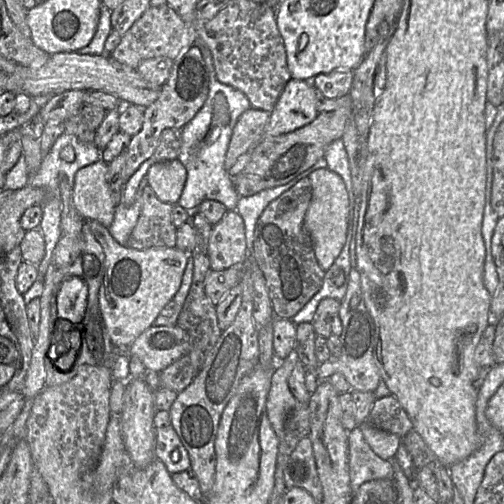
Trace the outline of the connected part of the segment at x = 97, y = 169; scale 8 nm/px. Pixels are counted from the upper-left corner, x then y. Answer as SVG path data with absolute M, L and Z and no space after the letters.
M99 159L79 169L74 178L73 202L83 219L93 219L105 227L114 220L116 206L108 182L108 163Z

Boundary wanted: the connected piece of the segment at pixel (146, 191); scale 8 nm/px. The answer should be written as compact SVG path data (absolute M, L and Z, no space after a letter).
M150 185L141 190L141 212L126 246L143 250L176 247L177 228L172 223L173 205L160 201Z

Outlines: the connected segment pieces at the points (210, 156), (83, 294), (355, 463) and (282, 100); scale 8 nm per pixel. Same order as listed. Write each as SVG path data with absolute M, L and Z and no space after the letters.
M196 42L196 45L200 48L205 61L210 84L205 103L196 115L182 128L182 145L178 159L186 168L187 179L177 203L189 212L190 217L195 211L198 211L198 206L204 200L216 200L223 203L228 211L236 210L245 224L246 246L249 255L253 247L257 221L265 208L301 179L308 178L317 169L327 168L328 164L326 159L322 157L315 165L285 185L265 189L252 196L240 197L235 190L233 178L224 167L224 162L233 128L240 115L250 108L251 104L243 92L232 86L223 84L217 79L211 51L201 42Z
M72 276L65 279L56 295L58 318L79 324L84 317L87 296L87 285L81 278Z
M359 426L348 433L348 464L353 495L365 482L377 479L394 481L391 462L380 458L371 449Z
M291 78L270 113L262 138L297 130L311 123L317 115L315 87L312 81Z

